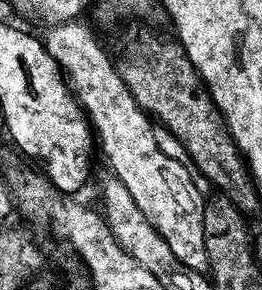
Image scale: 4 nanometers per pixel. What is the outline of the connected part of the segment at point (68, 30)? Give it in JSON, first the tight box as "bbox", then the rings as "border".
{"bbox":[43,20,207,273],"border":[[[75,20],[49,27],[48,36],[43,37],[46,50],[54,62],[58,62],[73,96],[83,108],[98,141],[99,151],[100,148],[104,151],[104,160],[112,167],[111,175],[130,190],[130,198],[138,202],[138,210],[142,210],[150,226],[162,234],[174,258],[178,258],[182,266],[190,266],[190,270],[207,273],[204,237],[206,200],[200,197],[197,177],[185,161],[174,161],[158,148],[153,121],[134,102],[113,57],[111,60],[95,34],[82,23]]]}

